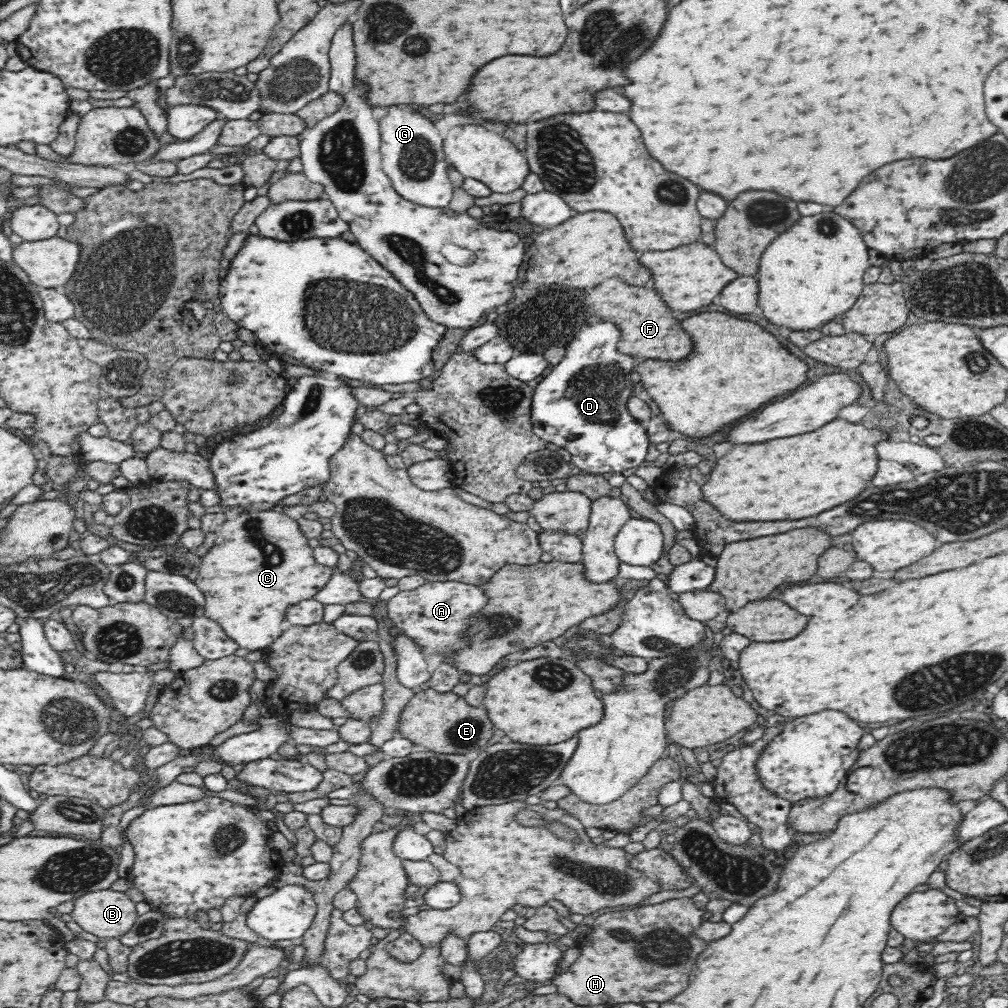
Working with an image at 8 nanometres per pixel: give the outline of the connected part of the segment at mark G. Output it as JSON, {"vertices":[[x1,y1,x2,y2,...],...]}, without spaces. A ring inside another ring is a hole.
{"vertices":[[396,106,386,108,388,114,378,119,381,130,383,172,389,177,391,185,403,199,420,206,446,208,453,197,455,186,449,180,450,165,445,159,443,140,434,124,416,114,412,108,400,110]]}

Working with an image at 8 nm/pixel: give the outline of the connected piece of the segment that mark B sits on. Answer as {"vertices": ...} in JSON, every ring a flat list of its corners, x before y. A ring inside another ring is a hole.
{"vertices":[[88,892,74,902,72,920,83,931,99,938,118,939,136,921,135,904,124,892]]}

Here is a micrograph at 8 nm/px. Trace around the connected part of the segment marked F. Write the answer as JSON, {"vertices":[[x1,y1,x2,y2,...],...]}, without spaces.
{"vertices":[[610,278,598,286,598,298,586,298,586,312,592,312,586,325,612,323,620,330,618,352,622,354,636,358,680,360,694,350,692,338,680,328,680,322,672,316,672,312,666,308,656,290,632,288,624,284,620,278]]}

